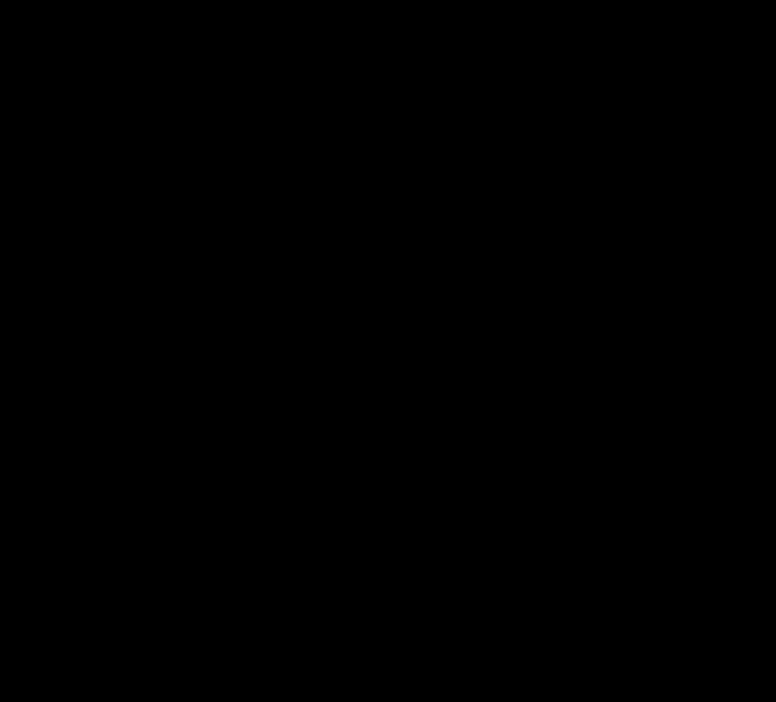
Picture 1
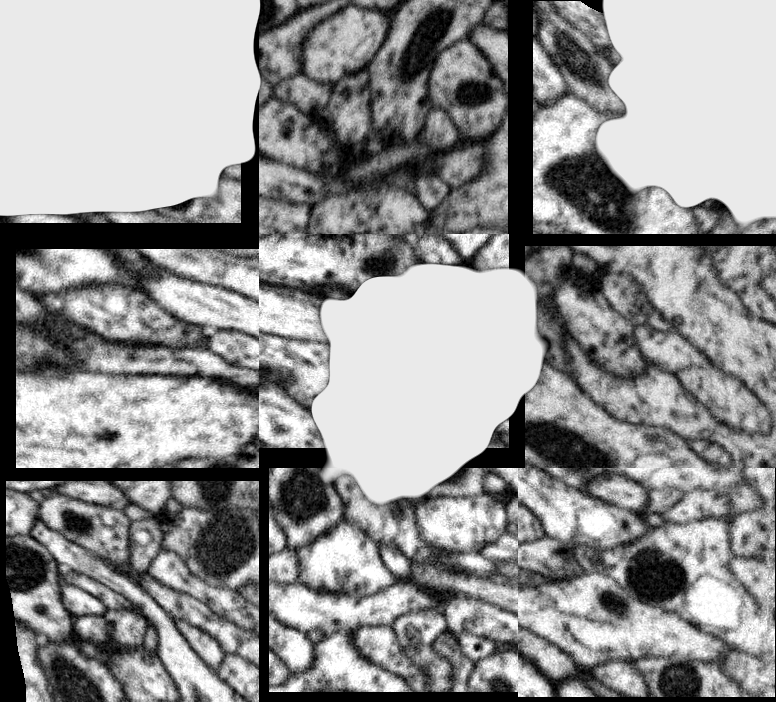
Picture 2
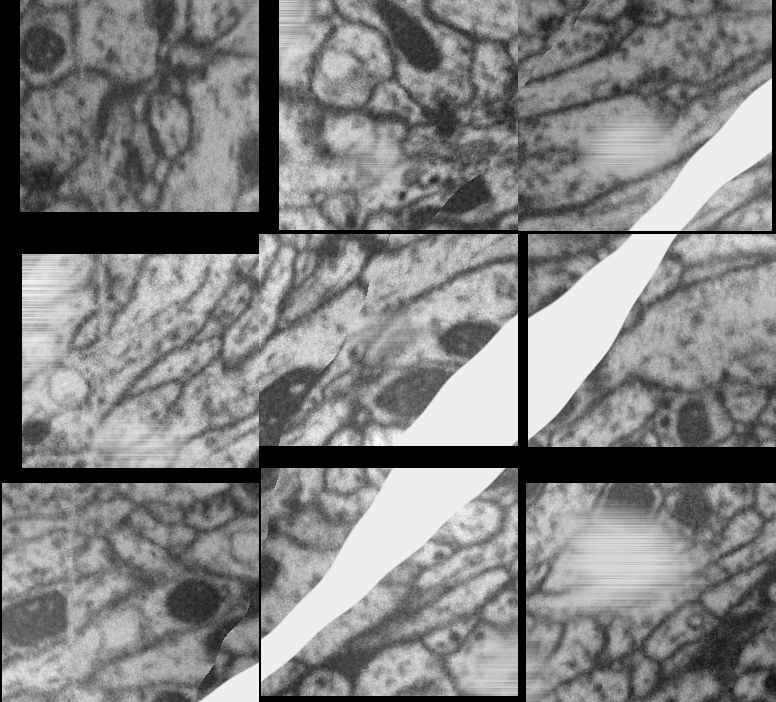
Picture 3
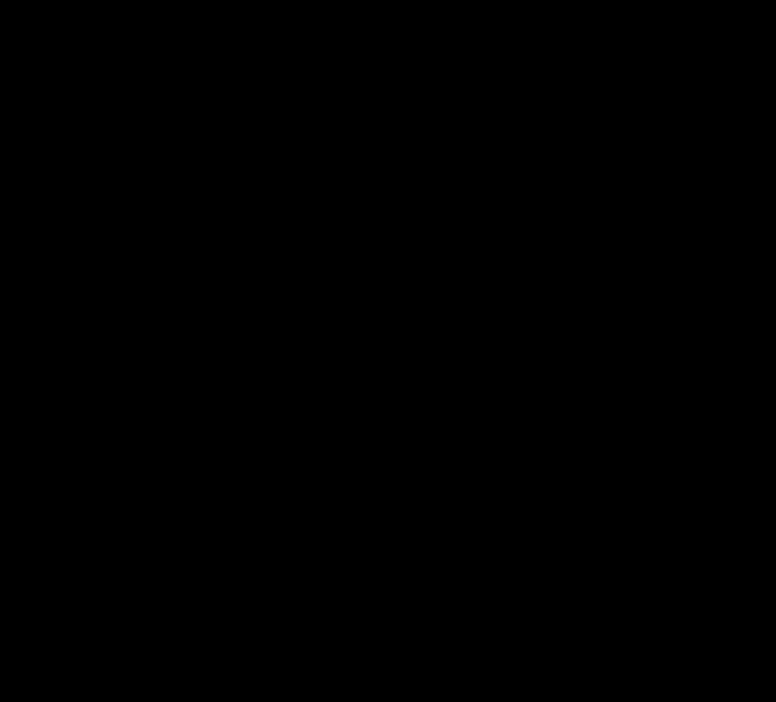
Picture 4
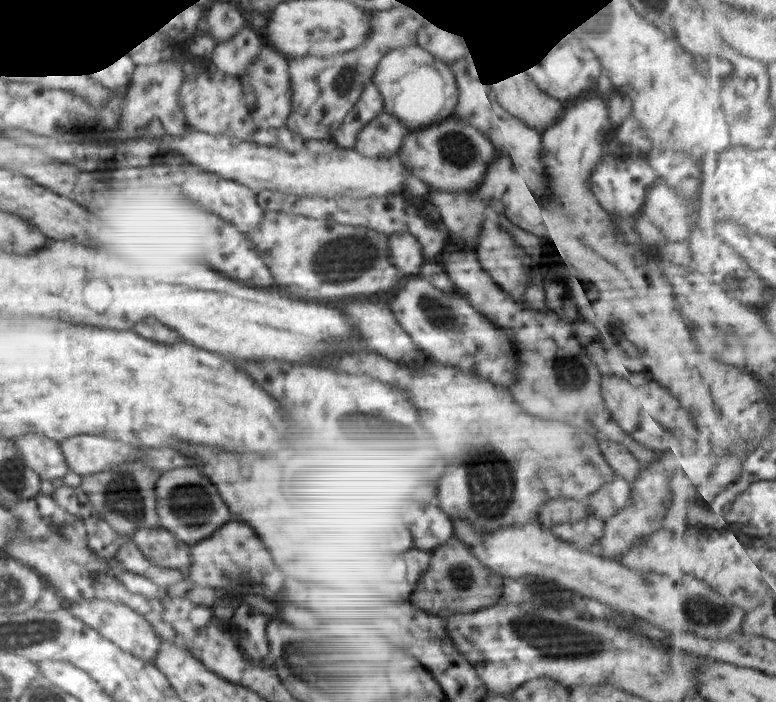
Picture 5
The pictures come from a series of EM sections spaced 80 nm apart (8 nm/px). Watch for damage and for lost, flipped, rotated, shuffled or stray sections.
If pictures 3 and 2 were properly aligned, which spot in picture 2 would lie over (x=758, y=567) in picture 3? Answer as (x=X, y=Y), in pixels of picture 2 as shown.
(x=164, y=607)

